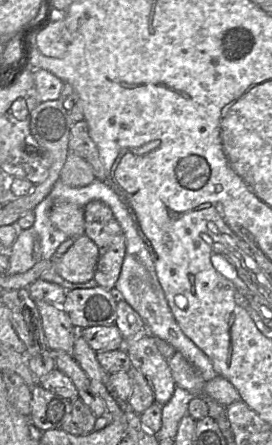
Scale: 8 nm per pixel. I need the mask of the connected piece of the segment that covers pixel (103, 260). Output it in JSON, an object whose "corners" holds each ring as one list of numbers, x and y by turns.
{"corners":[[91,201,83,208,84,234,98,247,94,280,107,291,114,290,126,253,123,230,111,209,101,201]]}

